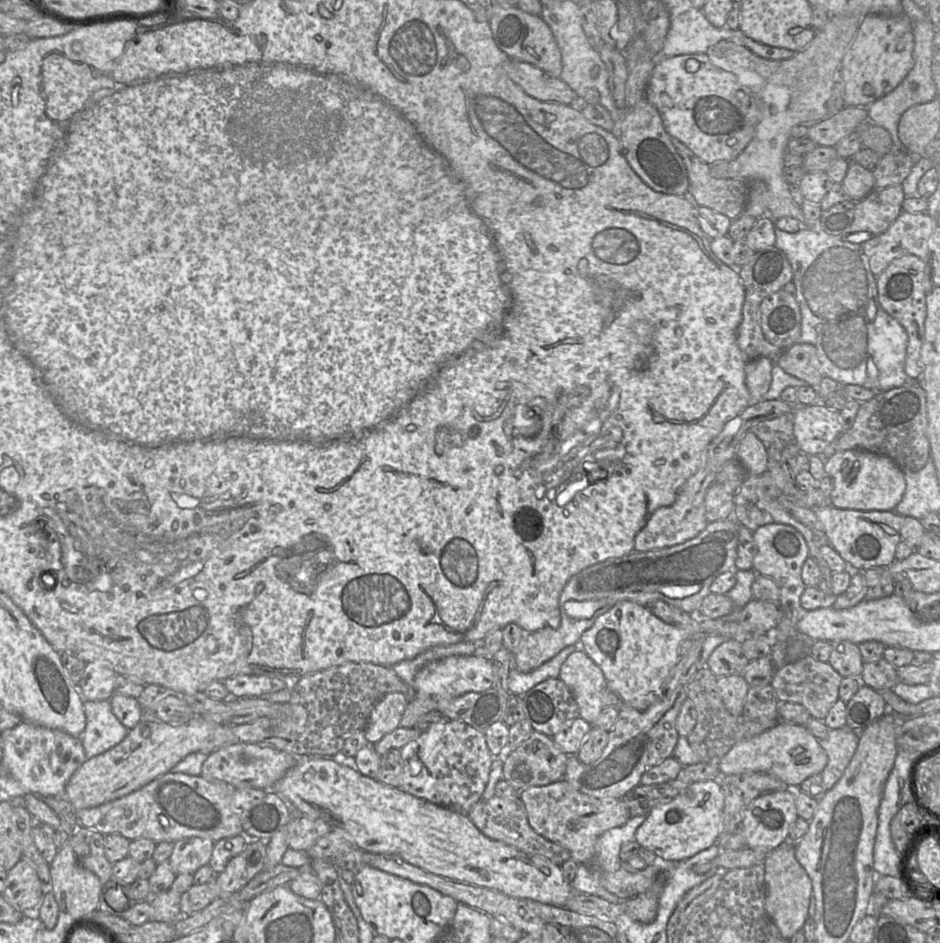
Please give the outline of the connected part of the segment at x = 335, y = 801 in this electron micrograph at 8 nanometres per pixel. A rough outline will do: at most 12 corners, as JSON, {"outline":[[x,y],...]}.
{"outline":[[301,755],[272,789],[358,848],[565,907],[561,866]]}

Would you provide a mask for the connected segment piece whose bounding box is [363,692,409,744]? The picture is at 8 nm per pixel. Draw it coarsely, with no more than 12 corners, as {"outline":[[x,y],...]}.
{"outline":[[388,693],[373,706],[363,731],[374,744],[398,728],[408,695]]}

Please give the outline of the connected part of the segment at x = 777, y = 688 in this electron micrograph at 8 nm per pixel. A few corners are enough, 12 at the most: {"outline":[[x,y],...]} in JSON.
{"outline":[[805,653],[775,669],[778,701],[823,721],[842,678]]}

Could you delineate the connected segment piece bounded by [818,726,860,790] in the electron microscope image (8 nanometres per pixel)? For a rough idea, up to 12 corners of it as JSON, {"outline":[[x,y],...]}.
{"outline":[[844,726],[818,740],[828,756],[826,790],[842,777],[860,732]]}

